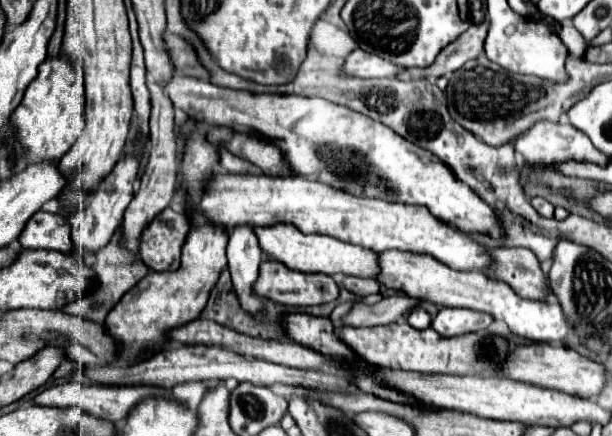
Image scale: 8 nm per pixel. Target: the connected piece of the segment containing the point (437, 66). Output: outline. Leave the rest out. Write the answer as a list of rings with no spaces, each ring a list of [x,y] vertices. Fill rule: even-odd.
[[[481,22],[481,24],[473,24],[465,34],[461,34],[461,38],[457,38],[457,42],[451,42],[437,58],[437,62],[429,68],[407,68],[403,70],[397,78],[399,80],[413,80],[413,78],[427,78],[427,76],[447,76],[455,70],[459,70],[465,62],[473,60],[479,56],[479,52],[483,52],[483,42],[489,30],[489,22]]]

